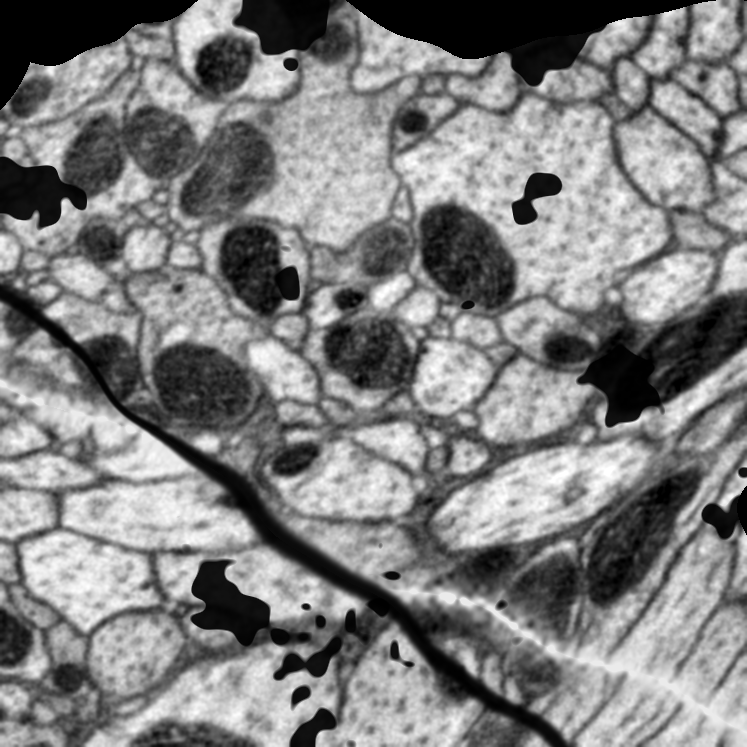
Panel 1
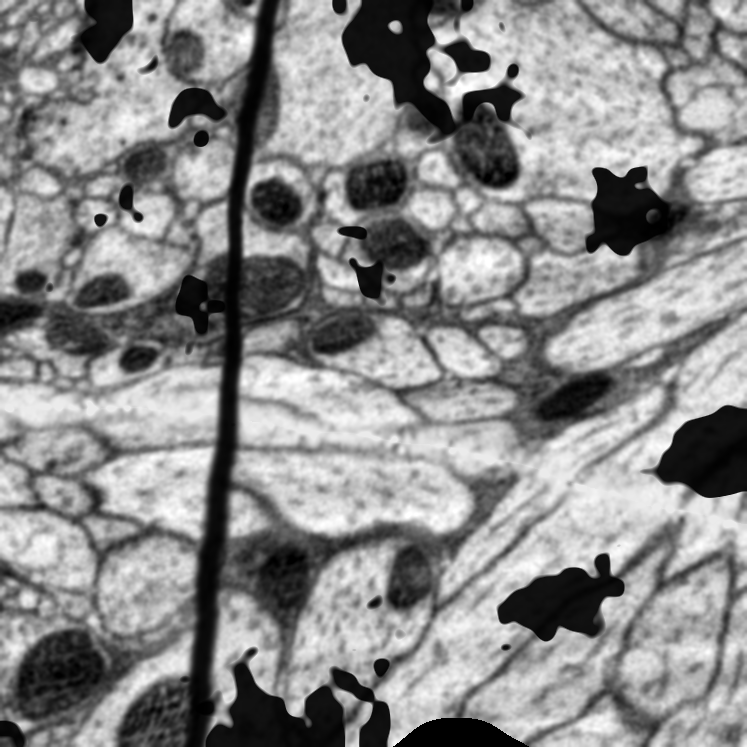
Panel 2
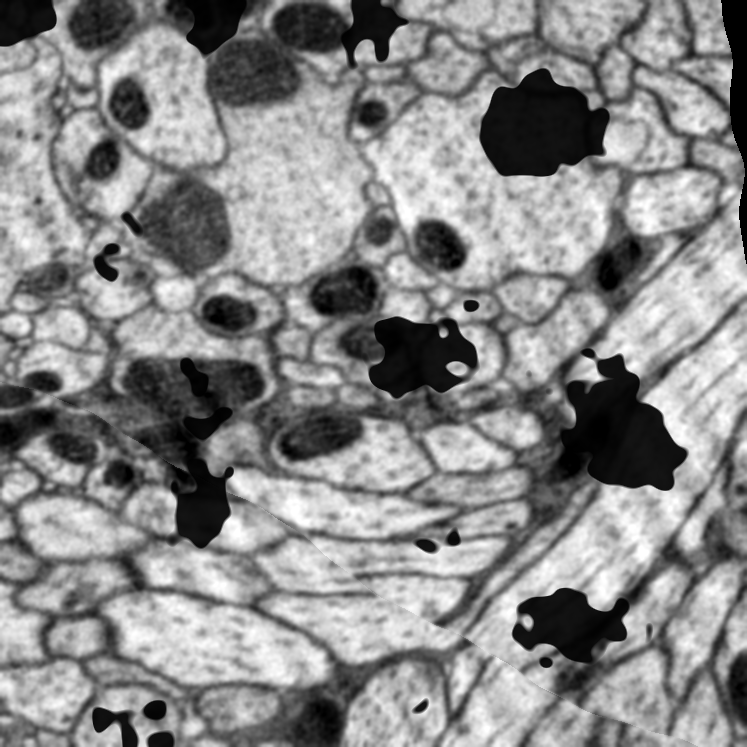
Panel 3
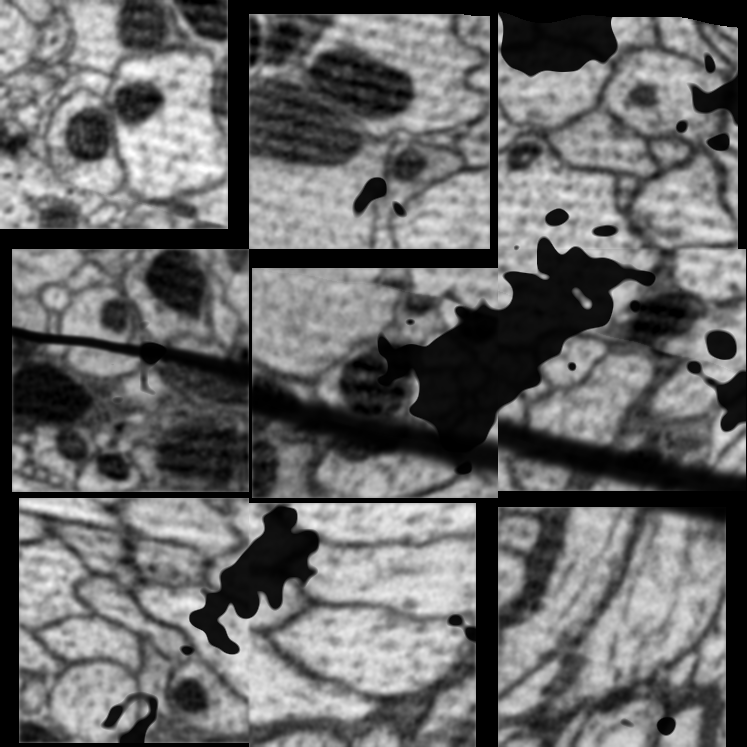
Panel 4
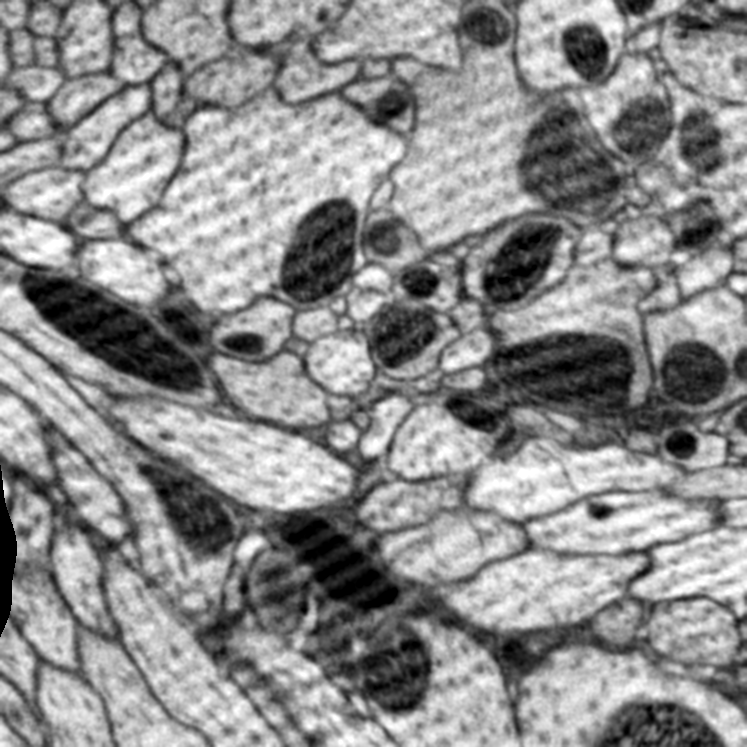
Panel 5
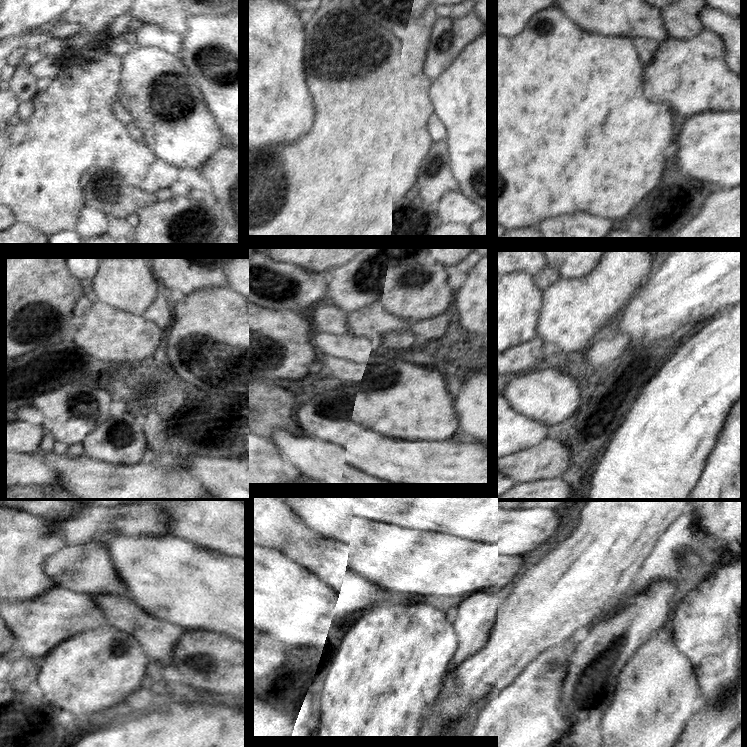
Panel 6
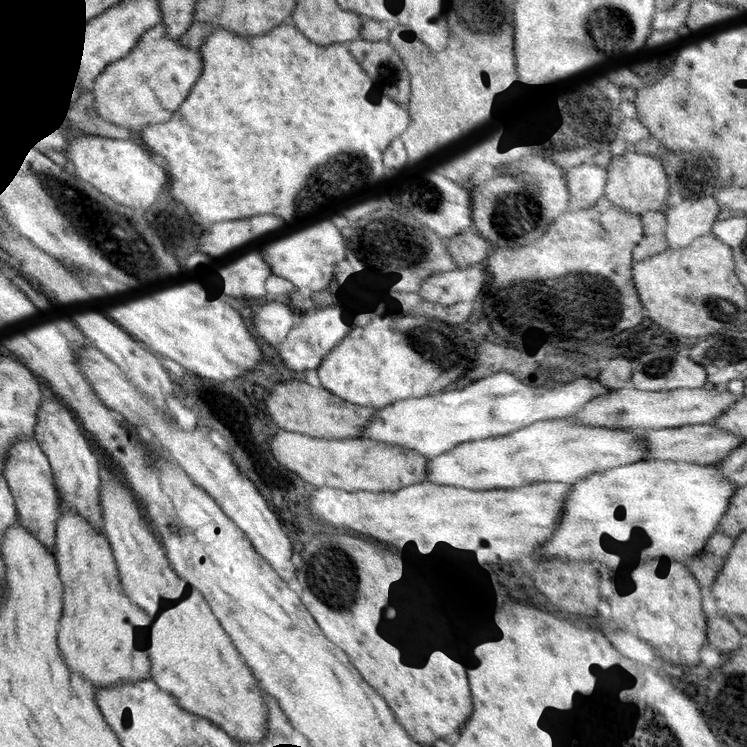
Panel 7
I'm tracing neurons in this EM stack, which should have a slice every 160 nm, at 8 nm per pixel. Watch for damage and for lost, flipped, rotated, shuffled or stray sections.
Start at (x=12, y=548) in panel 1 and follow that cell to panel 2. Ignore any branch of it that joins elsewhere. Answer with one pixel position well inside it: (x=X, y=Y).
(x=63, y=493)

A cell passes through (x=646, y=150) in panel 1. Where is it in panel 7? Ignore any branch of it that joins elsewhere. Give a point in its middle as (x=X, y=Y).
(x=166, y=68)

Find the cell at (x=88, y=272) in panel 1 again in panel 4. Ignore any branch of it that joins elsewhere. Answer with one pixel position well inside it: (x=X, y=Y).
(x=99, y=322)

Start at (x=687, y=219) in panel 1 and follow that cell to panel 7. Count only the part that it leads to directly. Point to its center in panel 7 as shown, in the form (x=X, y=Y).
(x=82, y=115)

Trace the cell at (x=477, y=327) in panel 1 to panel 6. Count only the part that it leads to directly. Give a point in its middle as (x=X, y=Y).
(x=529, y=257)

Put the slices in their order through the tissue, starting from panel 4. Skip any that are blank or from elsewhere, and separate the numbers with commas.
4, 6, 3, 2, 7, 5, 1

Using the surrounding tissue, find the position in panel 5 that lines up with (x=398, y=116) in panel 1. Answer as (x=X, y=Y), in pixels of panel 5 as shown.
(x=420, y=90)

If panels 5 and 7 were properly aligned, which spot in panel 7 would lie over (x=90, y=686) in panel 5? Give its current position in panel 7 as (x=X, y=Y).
(x=46, y=531)

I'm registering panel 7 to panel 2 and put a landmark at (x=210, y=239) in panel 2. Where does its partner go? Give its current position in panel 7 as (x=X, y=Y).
(x=617, y=262)

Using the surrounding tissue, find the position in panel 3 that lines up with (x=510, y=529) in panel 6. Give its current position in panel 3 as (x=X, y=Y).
(x=489, y=553)

